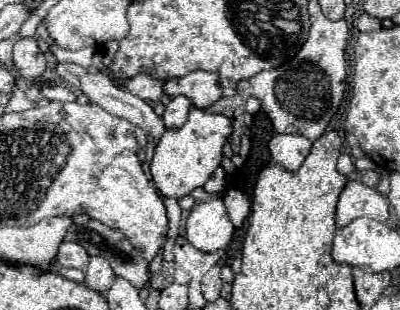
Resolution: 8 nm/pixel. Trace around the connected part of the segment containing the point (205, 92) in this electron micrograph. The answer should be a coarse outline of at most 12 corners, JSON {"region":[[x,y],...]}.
{"region":[[208,71],[162,81],[170,97],[188,97],[206,109],[222,97],[218,77]]}

